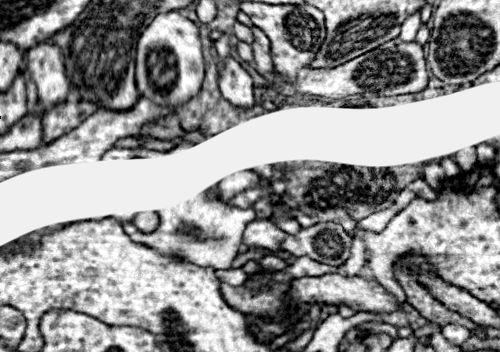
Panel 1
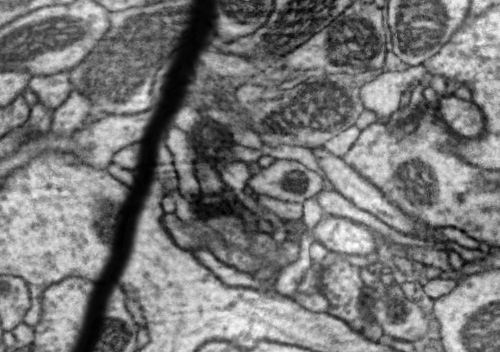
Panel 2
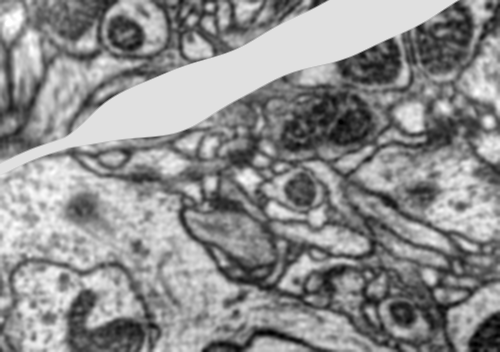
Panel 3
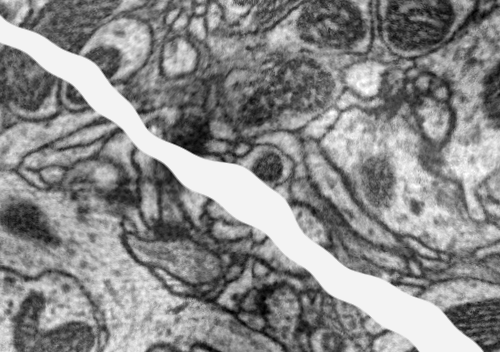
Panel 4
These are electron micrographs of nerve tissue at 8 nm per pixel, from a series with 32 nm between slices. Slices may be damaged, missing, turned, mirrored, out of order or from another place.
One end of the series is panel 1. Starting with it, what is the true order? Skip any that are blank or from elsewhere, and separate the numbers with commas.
1, 3, 4, 2

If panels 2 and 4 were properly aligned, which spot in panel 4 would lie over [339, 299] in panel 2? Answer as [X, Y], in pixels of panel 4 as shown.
[278, 323]

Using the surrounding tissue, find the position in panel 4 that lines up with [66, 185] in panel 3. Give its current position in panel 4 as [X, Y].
[8, 197]

